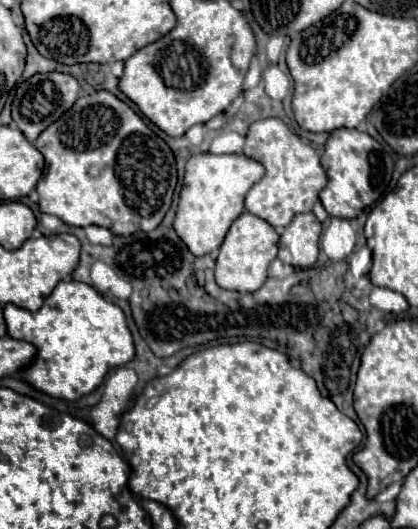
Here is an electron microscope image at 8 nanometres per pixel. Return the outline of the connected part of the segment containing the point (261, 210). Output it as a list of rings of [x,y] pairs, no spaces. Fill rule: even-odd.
[[[260,119],[252,123],[242,153],[264,163],[266,167],[264,181],[258,181],[246,195],[246,211],[268,221],[274,229],[286,227],[298,213],[312,211],[314,203],[318,201],[318,193],[326,185],[326,171],[322,169],[316,151],[302,143],[282,119]]]

